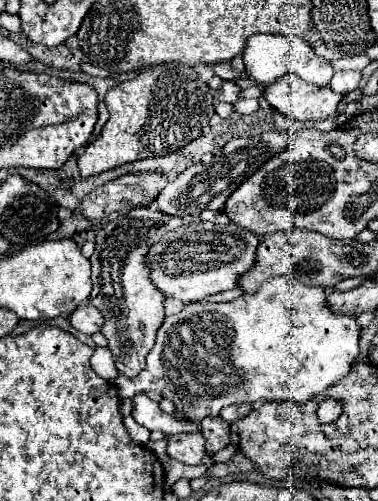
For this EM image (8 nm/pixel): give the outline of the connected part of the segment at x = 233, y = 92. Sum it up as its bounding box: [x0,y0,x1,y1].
[214,81,240,103]

